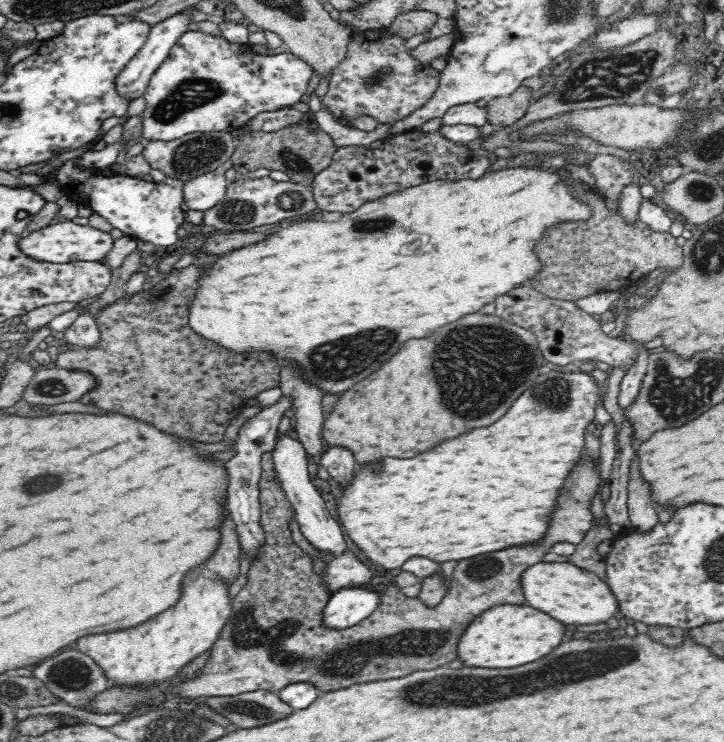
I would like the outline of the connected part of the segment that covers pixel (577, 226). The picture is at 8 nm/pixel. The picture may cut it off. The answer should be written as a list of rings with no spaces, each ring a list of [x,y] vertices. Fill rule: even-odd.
[[[574,185],[571,194],[587,202],[591,208],[591,217],[585,221],[566,222],[566,224],[562,222],[548,228],[548,234],[536,244],[536,256],[541,262],[541,267],[534,278],[527,280],[531,288],[557,300],[576,302],[580,298],[598,292],[628,289],[641,277],[654,272],[656,268],[676,270],[682,264],[683,248],[676,243],[676,237],[669,231],[652,231],[640,218],[637,224],[628,225],[618,210],[608,209],[604,195],[594,191],[584,191],[580,185]]]

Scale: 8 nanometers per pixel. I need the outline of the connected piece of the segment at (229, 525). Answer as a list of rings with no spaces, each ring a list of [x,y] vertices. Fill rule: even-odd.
[[[224,518],[220,528],[222,528],[220,546],[216,548],[212,558],[208,558],[206,568],[212,570],[226,585],[230,586],[240,572],[238,560],[240,560],[241,544],[238,541],[238,534],[234,532],[236,526],[230,518]]]

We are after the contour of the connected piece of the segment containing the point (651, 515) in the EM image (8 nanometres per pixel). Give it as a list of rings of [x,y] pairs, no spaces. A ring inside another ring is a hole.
[[[634,458],[632,468],[630,468],[630,484],[628,484],[628,512],[630,512],[630,520],[632,529],[638,534],[652,530],[658,524],[658,516],[652,504],[652,496],[650,496],[650,486],[640,480],[640,472],[638,472],[638,458]]]

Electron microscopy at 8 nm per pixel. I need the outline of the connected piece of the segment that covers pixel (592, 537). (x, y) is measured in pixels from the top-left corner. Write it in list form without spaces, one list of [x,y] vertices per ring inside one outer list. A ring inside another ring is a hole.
[[[592,522],[592,529],[584,536],[582,542],[576,545],[576,552],[568,555],[568,563],[572,563],[578,568],[583,568],[602,577],[602,581],[606,578],[606,563],[605,557],[598,554],[596,546],[603,540],[610,539],[613,536],[609,530],[609,522],[602,523],[601,527]]]

